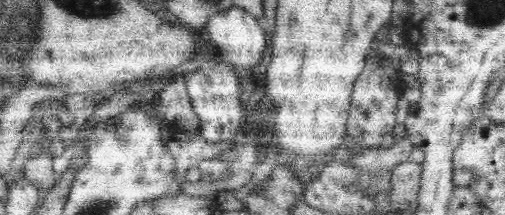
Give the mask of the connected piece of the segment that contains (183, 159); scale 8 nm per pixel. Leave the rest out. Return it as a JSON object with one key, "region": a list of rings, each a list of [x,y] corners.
{"region":[[[174,130],[174,139],[167,142],[167,147],[170,153],[175,157],[175,172],[176,172],[176,185],[182,184],[185,179],[185,175],[188,170],[192,168],[198,168],[200,162],[217,158],[220,152],[230,152],[230,150],[234,150],[236,145],[234,145],[234,134],[233,138],[222,141],[207,141],[202,135],[188,135],[182,130]]]}

